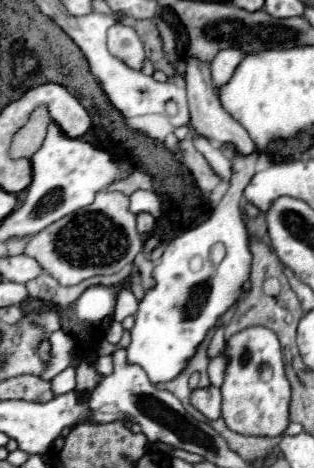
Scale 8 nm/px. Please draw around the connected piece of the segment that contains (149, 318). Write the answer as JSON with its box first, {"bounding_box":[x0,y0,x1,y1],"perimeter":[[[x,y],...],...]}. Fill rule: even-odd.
{"bounding_box":[127,154,257,384],"perimeter":[[[257,154],[235,156],[231,186],[229,186],[227,194],[223,196],[223,200],[215,206],[215,210],[211,212],[211,216],[205,222],[201,222],[199,226],[193,226],[193,228],[181,232],[179,236],[175,236],[173,240],[169,240],[163,256],[159,258],[157,266],[153,268],[155,286],[149,288],[139,302],[139,308],[135,312],[135,324],[131,328],[131,344],[127,346],[127,362],[141,366],[153,384],[165,384],[165,382],[175,380],[185,370],[187,362],[197,354],[207,332],[211,328],[215,328],[217,320],[243,294],[243,284],[249,280],[249,274],[251,274],[253,254],[249,250],[249,232],[247,232],[247,226],[245,226],[245,220],[241,214],[241,198],[243,198],[243,188],[255,174],[255,162],[257,162]],[[215,242],[223,242],[227,246],[227,256],[221,262],[221,266],[213,270],[211,262],[209,262],[209,248]]]}

